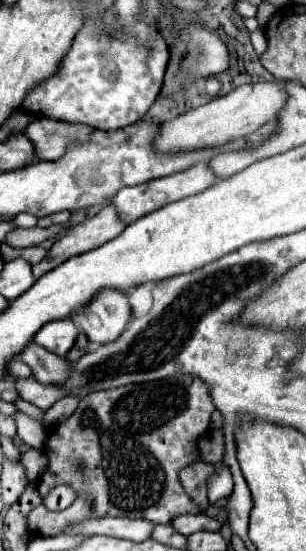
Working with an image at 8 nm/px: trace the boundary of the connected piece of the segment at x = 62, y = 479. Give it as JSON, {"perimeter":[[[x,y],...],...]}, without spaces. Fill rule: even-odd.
{"perimeter":[[[173,375],[173,377],[167,377],[167,379],[159,379],[159,381],[147,381],[147,383],[131,383],[131,385],[123,385],[123,387],[115,387],[115,389],[107,389],[107,391],[93,391],[89,395],[85,395],[81,401],[79,401],[79,407],[75,409],[75,413],[61,425],[57,425],[49,439],[47,439],[47,445],[45,445],[45,455],[49,457],[49,467],[47,471],[43,473],[41,481],[39,481],[39,495],[41,497],[47,497],[47,493],[57,487],[57,485],[69,485],[73,487],[73,491],[77,493],[77,499],[73,501],[73,505],[69,505],[67,509],[63,511],[49,511],[45,505],[39,505],[35,507],[29,515],[27,515],[27,521],[29,521],[29,529],[37,535],[61,535],[67,527],[71,525],[77,525],[77,523],[83,523],[87,519],[99,519],[99,517],[129,517],[129,519],[149,519],[149,521],[155,521],[155,523],[171,523],[175,517],[179,515],[185,515],[185,513],[201,513],[201,507],[185,493],[181,481],[179,481],[179,471],[191,463],[197,463],[201,461],[199,453],[197,453],[197,441],[199,437],[205,435],[205,431],[209,429],[209,423],[211,423],[211,413],[215,411],[215,405],[213,405],[213,397],[211,397],[211,389],[209,389],[209,383],[205,383],[203,379],[199,377],[193,377],[193,375]]]}

